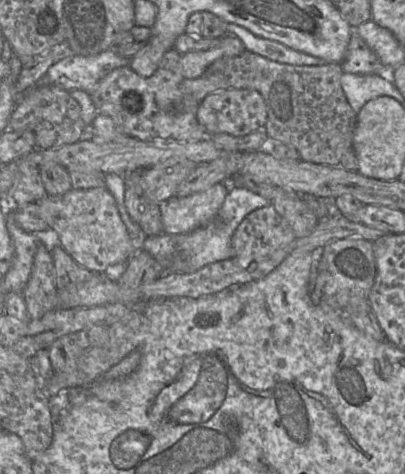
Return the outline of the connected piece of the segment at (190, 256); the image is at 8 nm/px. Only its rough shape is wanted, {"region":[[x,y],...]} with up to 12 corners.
{"region":[[230,187],[216,218],[184,235],[146,237],[166,274],[193,273],[231,259],[231,238],[252,211],[269,205]]}

